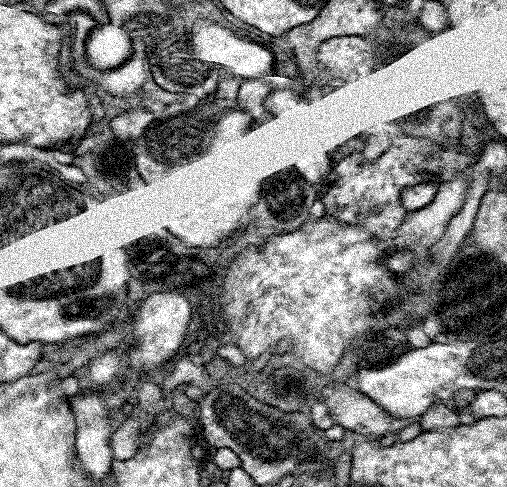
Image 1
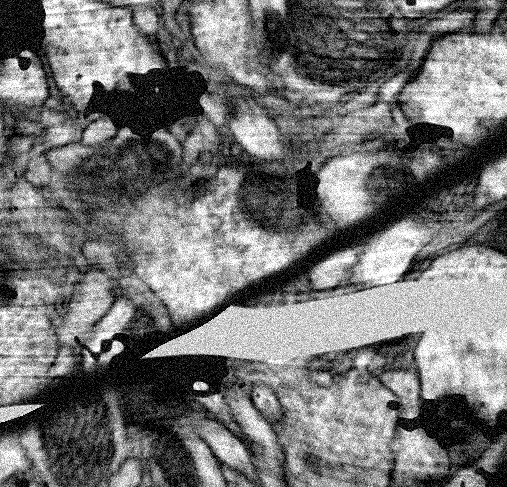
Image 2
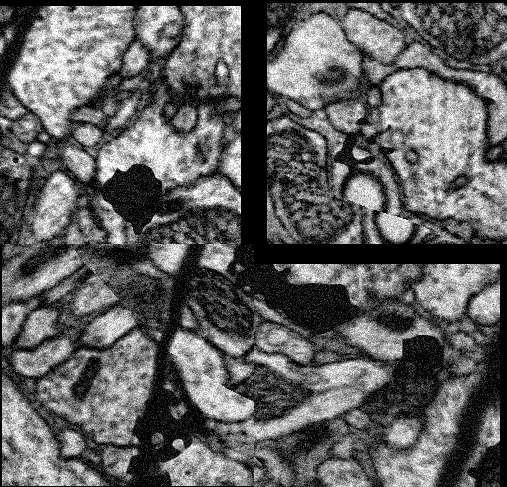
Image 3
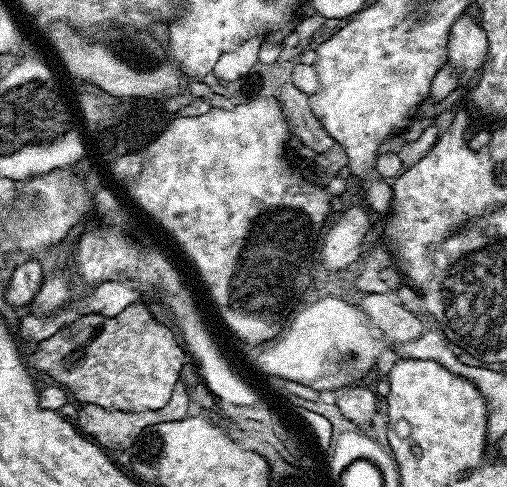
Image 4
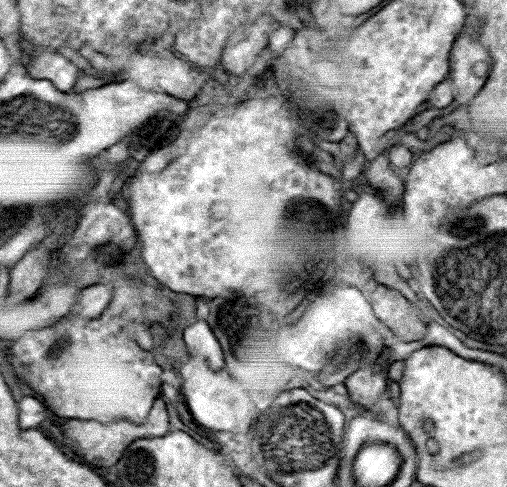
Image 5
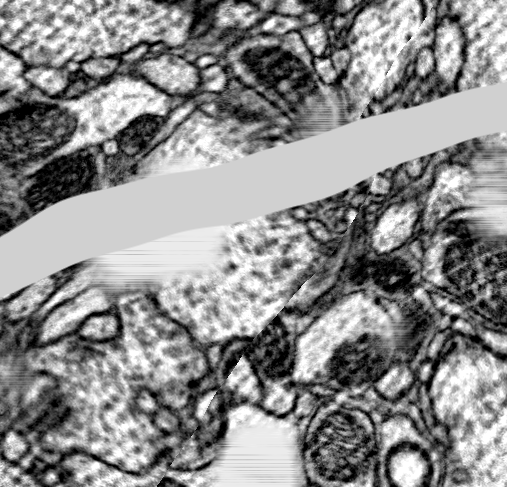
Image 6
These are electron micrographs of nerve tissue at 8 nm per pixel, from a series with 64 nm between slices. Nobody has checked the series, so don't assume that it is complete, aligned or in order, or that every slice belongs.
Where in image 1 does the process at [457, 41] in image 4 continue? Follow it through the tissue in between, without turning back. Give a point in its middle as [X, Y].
[93, 447]

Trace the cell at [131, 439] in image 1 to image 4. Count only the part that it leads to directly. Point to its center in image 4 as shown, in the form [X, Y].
[447, 79]

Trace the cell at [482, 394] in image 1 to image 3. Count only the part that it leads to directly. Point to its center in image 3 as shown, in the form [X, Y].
[276, 338]

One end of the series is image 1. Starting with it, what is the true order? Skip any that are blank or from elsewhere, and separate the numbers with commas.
1, 6, 2, 5, 3, 4

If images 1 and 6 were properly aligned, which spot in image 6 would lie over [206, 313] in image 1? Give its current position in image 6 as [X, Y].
[358, 235]

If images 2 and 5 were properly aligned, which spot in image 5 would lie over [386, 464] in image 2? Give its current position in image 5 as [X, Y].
[84, 412]

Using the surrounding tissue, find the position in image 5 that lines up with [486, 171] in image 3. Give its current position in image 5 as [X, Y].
[505, 443]

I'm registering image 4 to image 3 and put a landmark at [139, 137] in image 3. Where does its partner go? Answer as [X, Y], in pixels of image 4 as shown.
[437, 160]

